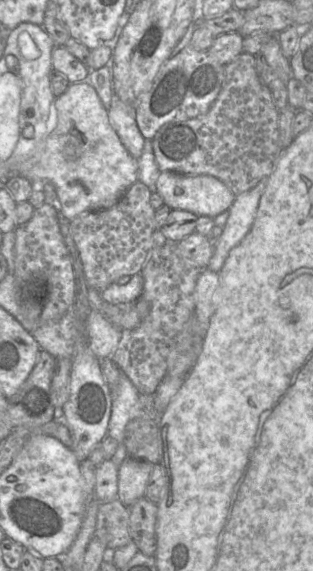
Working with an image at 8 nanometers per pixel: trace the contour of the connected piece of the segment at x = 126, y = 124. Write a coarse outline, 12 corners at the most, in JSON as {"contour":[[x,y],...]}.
{"contour":[[113,93],[108,117],[126,150],[138,160],[145,138],[134,107]]}

